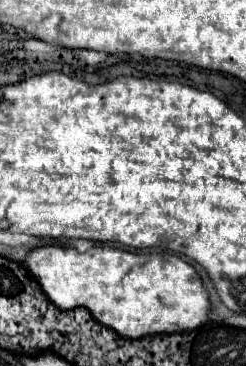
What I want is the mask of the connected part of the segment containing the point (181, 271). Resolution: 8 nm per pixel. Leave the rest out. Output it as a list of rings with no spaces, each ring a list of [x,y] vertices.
[[[61,246],[33,248],[23,260],[47,298],[59,310],[83,306],[91,316],[123,338],[195,330],[207,322],[209,294],[195,268],[173,254],[133,254],[111,246],[93,246],[87,252]]]

